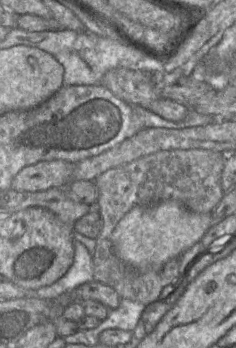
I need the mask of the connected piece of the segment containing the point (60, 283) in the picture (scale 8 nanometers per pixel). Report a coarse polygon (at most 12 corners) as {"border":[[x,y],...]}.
{"border":[[74,240],[74,260],[36,297],[52,300],[94,280],[91,253]]}

